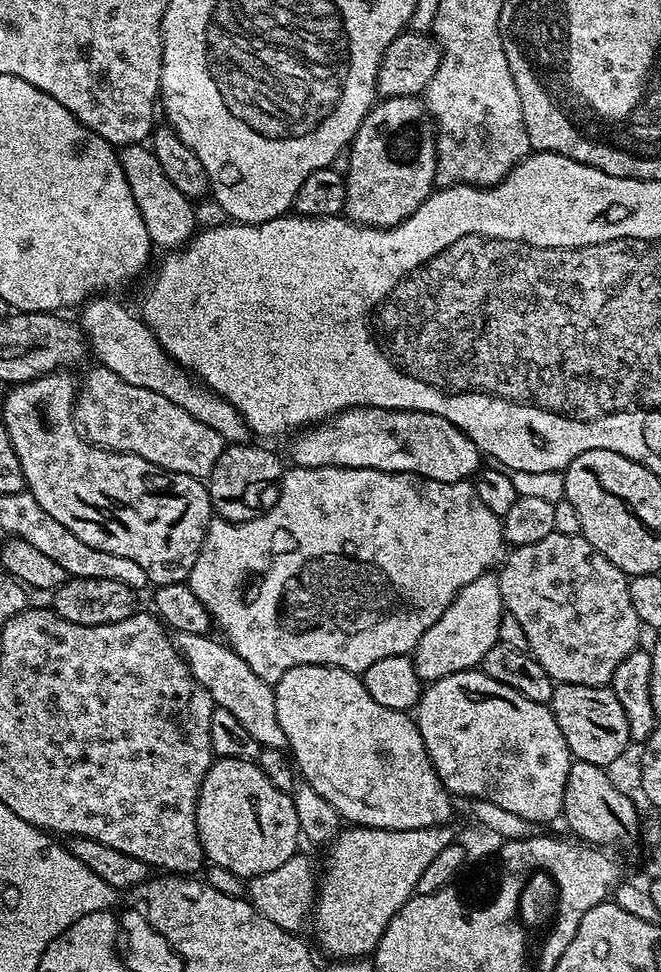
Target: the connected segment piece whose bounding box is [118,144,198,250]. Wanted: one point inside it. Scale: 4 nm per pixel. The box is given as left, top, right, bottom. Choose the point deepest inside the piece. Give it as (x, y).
(170, 220)

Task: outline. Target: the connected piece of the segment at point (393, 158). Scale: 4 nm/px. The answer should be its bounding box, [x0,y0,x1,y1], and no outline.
[346,96,436,228]

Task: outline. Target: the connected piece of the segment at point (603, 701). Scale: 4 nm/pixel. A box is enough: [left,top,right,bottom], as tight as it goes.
[550,684,630,766]

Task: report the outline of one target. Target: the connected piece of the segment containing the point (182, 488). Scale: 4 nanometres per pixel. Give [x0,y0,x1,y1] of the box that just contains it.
[2,370,214,585]

